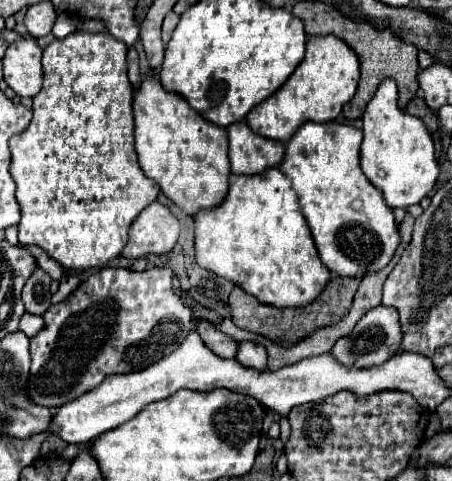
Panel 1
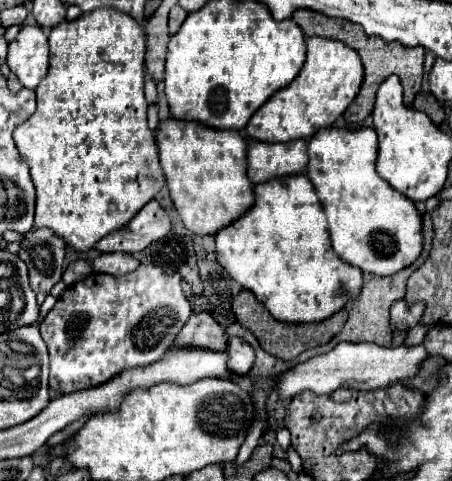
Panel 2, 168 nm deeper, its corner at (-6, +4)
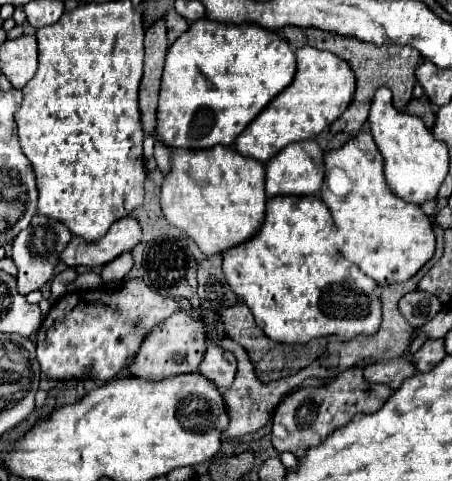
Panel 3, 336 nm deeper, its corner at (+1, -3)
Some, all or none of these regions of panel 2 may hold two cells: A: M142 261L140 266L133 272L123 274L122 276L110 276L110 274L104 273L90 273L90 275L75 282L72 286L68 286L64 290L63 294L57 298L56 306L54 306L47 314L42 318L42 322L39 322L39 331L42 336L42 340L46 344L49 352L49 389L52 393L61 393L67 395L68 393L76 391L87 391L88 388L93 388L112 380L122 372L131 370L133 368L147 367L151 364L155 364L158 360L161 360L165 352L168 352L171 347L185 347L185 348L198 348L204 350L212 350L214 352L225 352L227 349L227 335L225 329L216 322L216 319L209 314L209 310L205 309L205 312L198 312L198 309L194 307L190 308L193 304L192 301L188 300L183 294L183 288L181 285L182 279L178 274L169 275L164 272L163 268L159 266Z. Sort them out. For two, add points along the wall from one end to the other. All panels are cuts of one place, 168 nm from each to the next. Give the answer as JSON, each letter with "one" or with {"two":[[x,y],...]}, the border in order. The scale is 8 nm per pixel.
{"A":{"two":[[194,308],[175,336],[173,346]]}}

